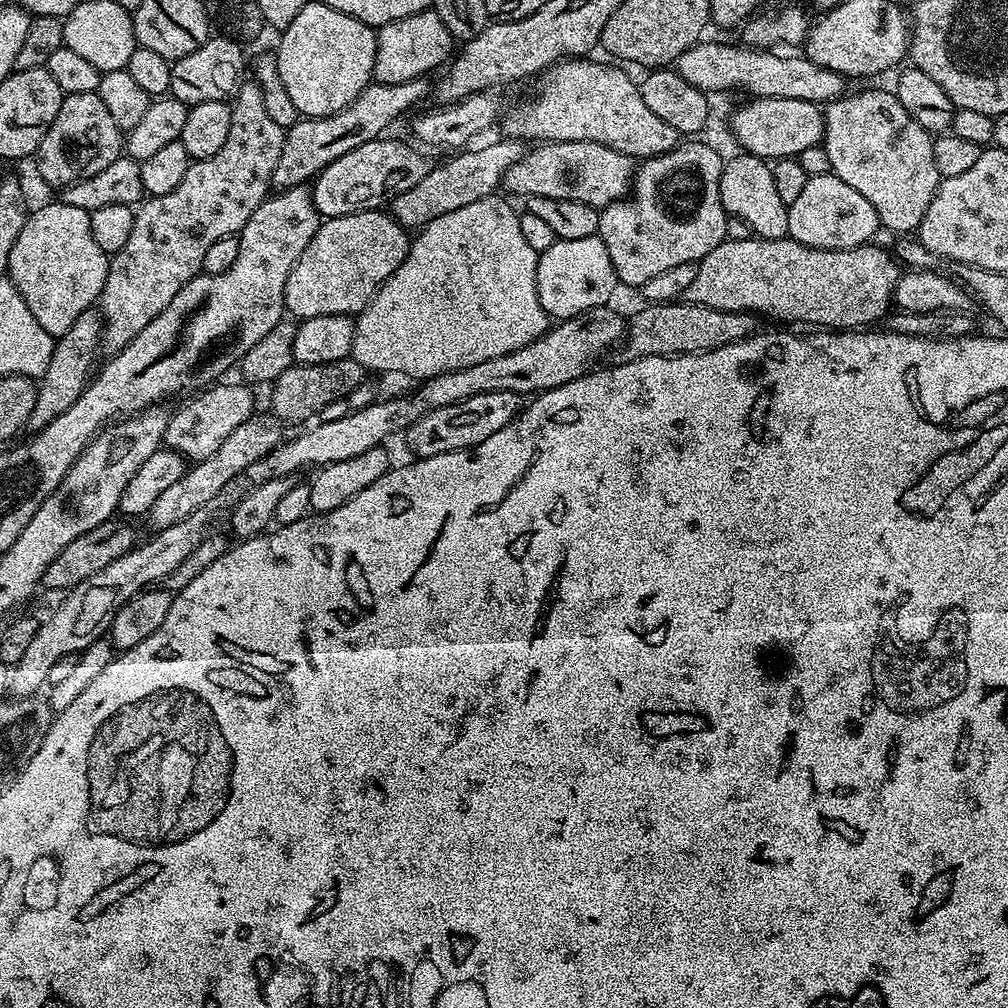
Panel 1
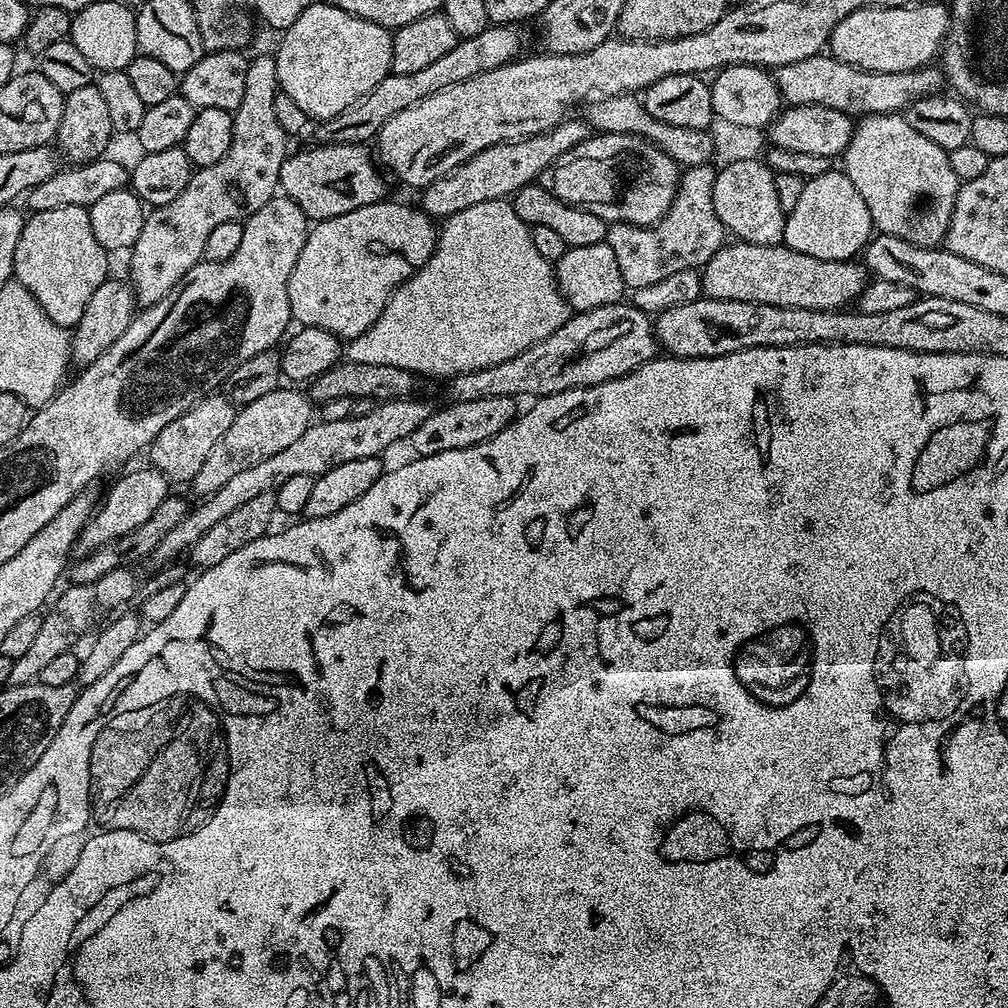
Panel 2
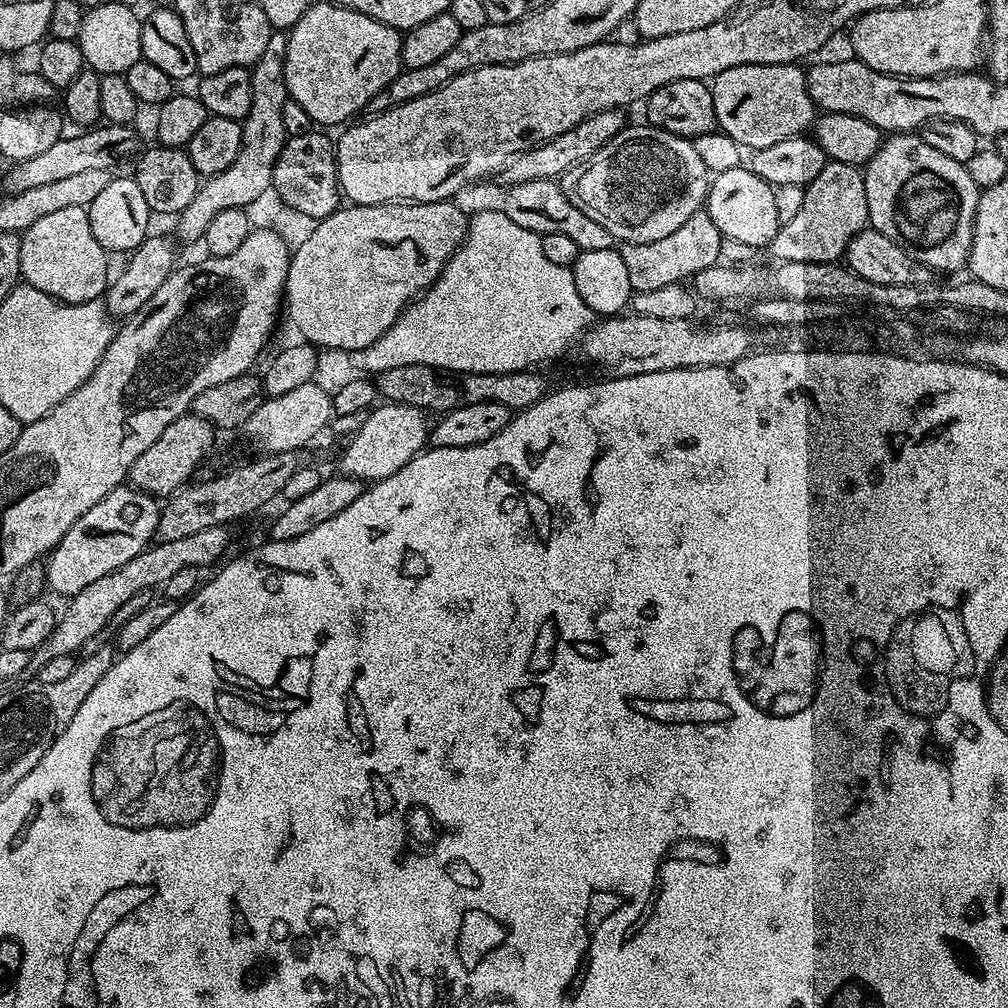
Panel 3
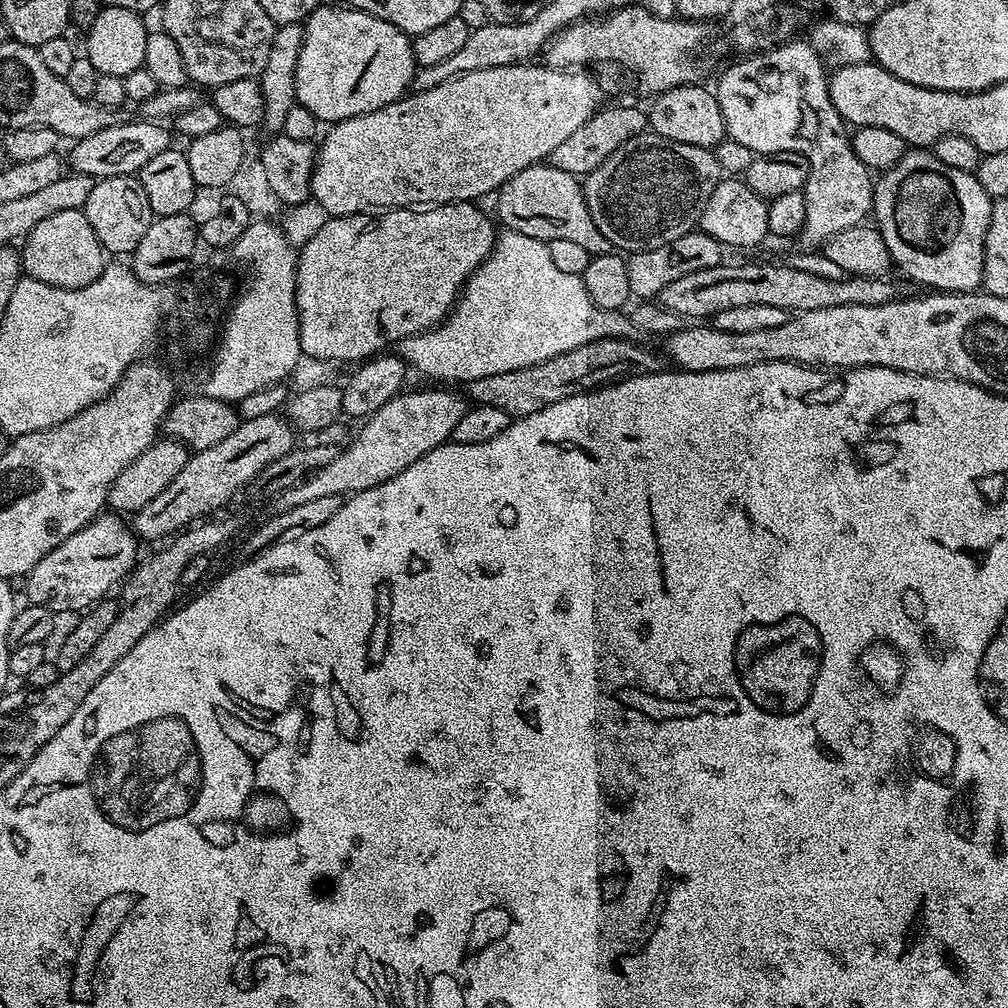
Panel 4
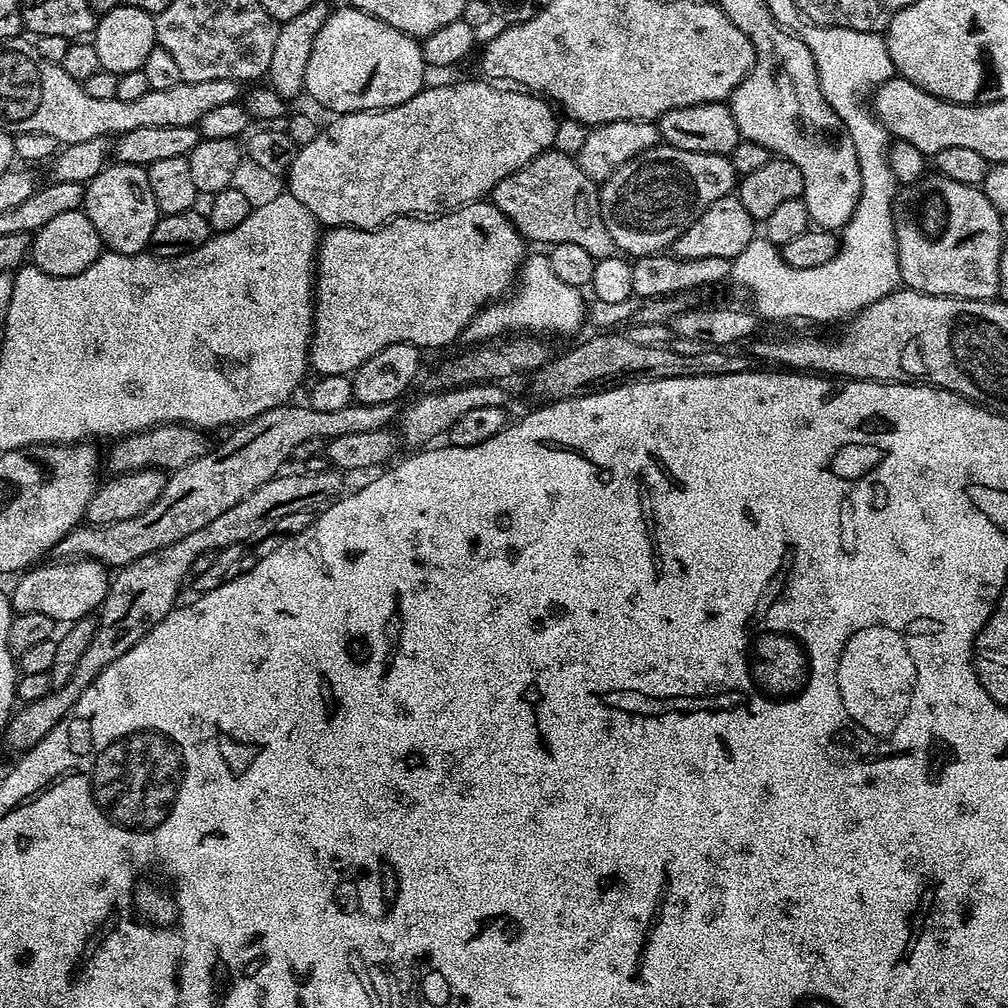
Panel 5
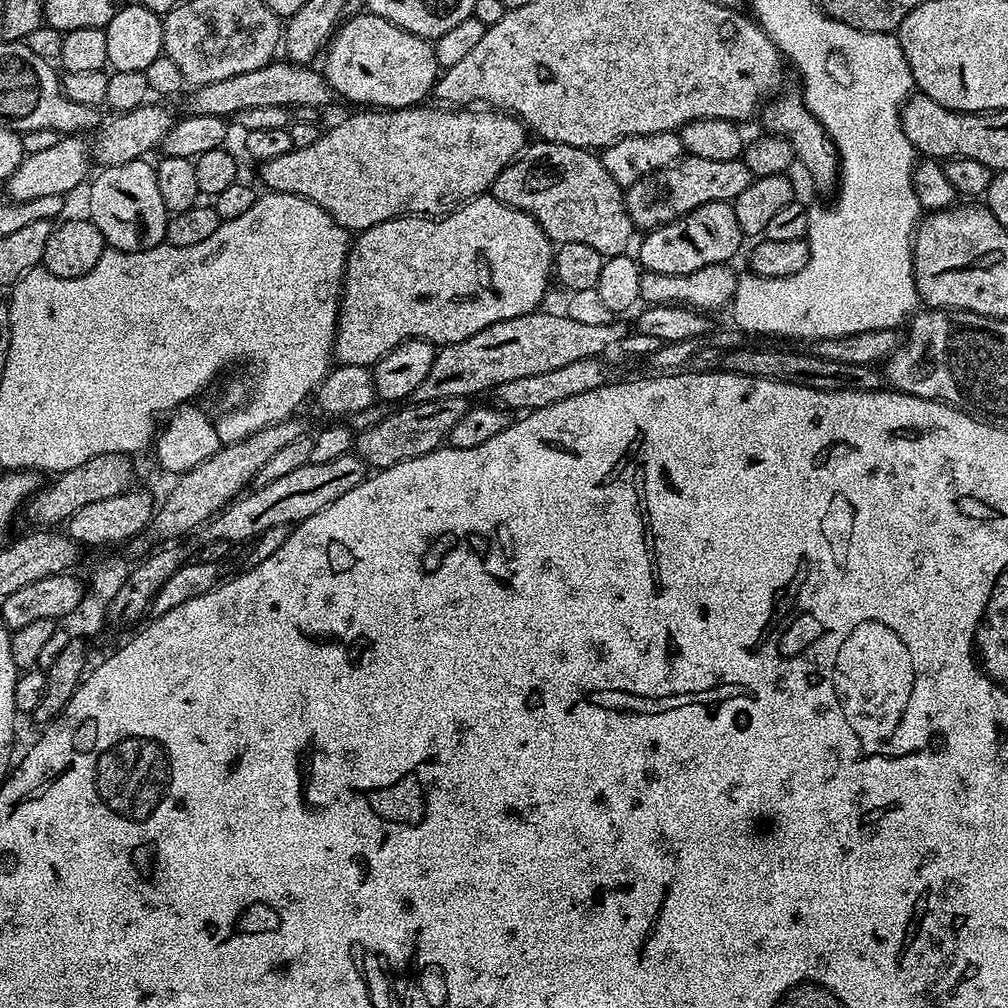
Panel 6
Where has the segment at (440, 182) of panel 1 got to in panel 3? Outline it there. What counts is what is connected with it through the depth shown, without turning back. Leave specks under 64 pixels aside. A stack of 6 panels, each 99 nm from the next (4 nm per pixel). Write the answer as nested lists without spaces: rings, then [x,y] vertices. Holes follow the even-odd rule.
[[[618,108],[602,110],[582,122],[578,122],[570,130],[566,130],[566,134],[558,134],[558,138],[550,138],[544,144],[527,148],[525,152],[517,152],[515,156],[508,159],[502,176],[508,179],[509,185],[538,182],[539,180],[556,180],[563,176],[566,170],[578,166],[586,158],[590,158],[590,154],[602,150],[602,146],[606,146],[606,142],[610,142],[610,138],[614,138],[614,134],[621,132],[626,127],[624,114]]]

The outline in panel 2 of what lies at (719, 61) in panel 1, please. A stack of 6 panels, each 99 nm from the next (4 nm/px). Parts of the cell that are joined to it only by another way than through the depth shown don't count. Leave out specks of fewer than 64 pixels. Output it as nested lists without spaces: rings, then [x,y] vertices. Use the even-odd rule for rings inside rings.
[[[831,54],[802,58],[802,62],[790,62],[775,69],[774,79],[785,105],[830,106],[853,118],[870,116],[874,112],[899,113],[918,98],[939,93],[946,84],[943,71],[936,66],[916,68],[913,72],[867,72],[836,60]]]

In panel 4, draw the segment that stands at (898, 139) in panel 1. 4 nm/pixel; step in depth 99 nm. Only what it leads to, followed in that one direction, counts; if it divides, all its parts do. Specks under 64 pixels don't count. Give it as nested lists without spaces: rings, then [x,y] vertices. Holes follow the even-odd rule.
[[[908,150],[893,168],[886,169],[875,181],[871,215],[897,269],[900,267],[914,283],[925,284],[928,287],[925,289],[940,294],[955,294],[977,291],[984,283],[984,247],[993,203],[986,190],[978,186],[973,173],[942,166],[931,151]]]

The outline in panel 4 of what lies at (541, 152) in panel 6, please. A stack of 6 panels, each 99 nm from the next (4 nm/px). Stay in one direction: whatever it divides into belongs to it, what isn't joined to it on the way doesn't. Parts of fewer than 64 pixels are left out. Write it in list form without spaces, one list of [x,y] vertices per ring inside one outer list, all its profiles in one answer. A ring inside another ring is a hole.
[[[547,162],[526,166],[526,170],[518,170],[514,178],[510,178],[501,186],[495,193],[495,200],[494,216],[504,228],[545,242],[563,238],[583,246],[593,254],[609,251],[607,238],[602,234],[602,230],[598,230],[598,226],[594,226],[590,218],[581,181],[566,174],[566,170],[558,170]]]

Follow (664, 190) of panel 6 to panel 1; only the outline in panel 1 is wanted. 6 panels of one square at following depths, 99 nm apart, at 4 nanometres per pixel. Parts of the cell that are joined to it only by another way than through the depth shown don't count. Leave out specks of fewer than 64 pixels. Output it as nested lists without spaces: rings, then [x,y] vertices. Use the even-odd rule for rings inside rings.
[[[558,140],[540,142],[533,148],[536,149],[533,152],[532,149],[525,151],[523,158],[514,162],[510,170],[506,170],[502,185],[505,193],[513,192],[521,198],[530,196],[566,198],[586,202],[603,210],[612,201],[625,199],[629,195],[638,172],[633,157],[618,150],[610,150],[610,146],[602,146],[598,142]]]

